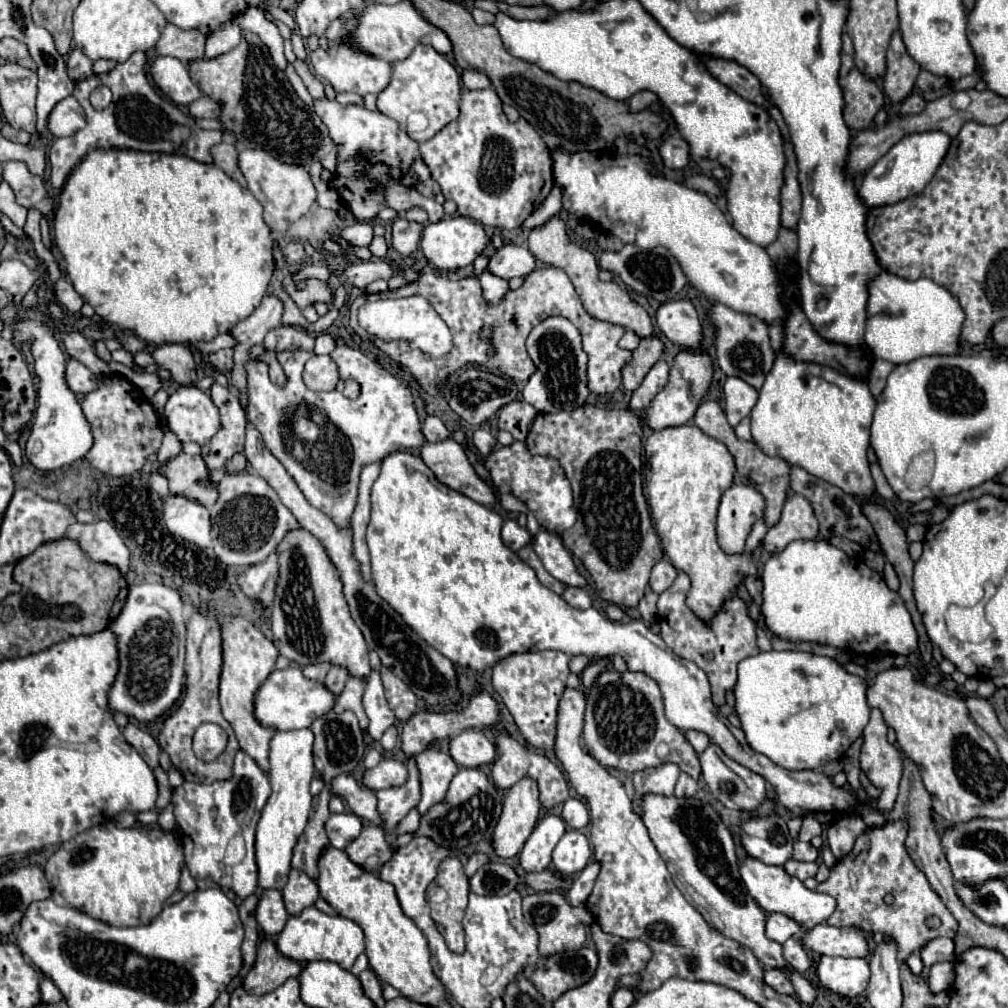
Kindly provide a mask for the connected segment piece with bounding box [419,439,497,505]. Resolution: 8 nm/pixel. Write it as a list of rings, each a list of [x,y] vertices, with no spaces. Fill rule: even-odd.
[[[453,439],[425,443],[419,451],[419,457],[425,461],[425,465],[433,471],[439,483],[447,485],[453,491],[459,491],[461,495],[481,503],[481,505],[495,505],[497,499],[493,495],[493,489],[489,483],[481,481],[463,447],[455,443]]]

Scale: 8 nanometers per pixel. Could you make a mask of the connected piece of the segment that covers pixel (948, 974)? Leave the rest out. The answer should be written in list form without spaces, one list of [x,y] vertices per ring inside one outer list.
[[[939,961],[929,971],[929,987],[933,993],[945,991],[955,981],[955,967],[951,961]]]

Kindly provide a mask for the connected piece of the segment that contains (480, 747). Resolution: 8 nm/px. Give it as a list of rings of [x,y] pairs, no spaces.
[[[465,729],[449,739],[449,755],[459,767],[481,767],[495,761],[495,745],[477,729]]]

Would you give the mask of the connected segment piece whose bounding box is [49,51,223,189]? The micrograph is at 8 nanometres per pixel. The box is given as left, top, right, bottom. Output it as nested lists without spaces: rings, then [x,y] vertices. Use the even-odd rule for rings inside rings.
[[[133,53],[125,63],[117,63],[115,69],[103,75],[91,75],[83,81],[75,83],[73,97],[85,109],[87,125],[71,137],[55,139],[49,151],[51,163],[51,185],[61,189],[73,171],[73,167],[93,149],[133,149],[133,151],[149,151],[149,153],[177,153],[185,157],[193,157],[201,163],[213,163],[209,149],[221,143],[221,131],[203,131],[195,125],[195,121],[185,115],[177,105],[173,105],[167,97],[159,95],[157,89],[145,77],[145,53]],[[107,85],[113,93],[113,101],[107,109],[93,109],[89,103],[89,95],[95,87]]]

